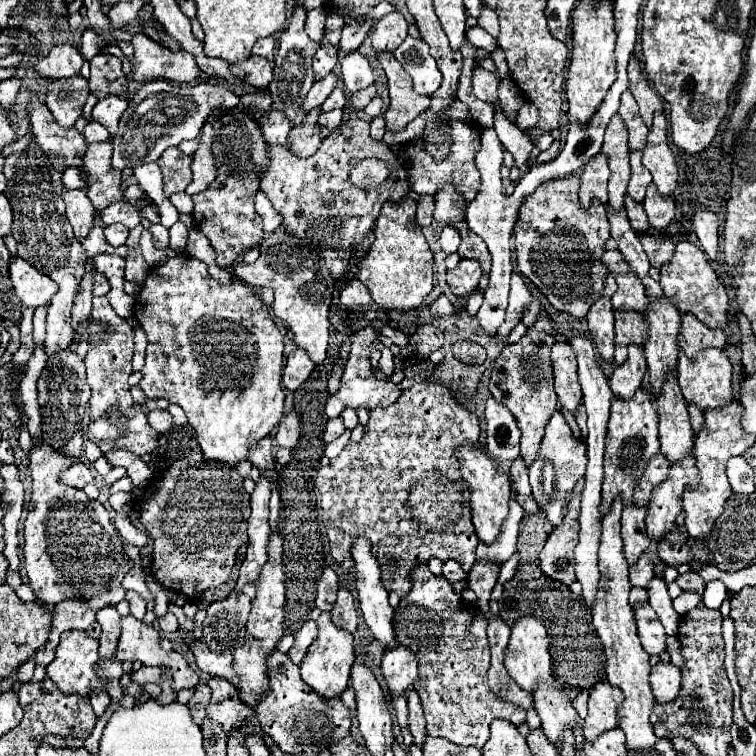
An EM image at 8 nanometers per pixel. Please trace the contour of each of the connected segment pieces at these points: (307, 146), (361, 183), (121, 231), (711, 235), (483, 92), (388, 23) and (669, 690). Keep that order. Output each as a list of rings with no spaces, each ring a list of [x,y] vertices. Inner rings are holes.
[[[314,107],[300,125],[296,125],[290,131],[290,151],[298,157],[308,157],[314,151],[318,151],[322,137],[320,137],[320,125],[318,125],[318,115],[322,107]]]
[[[366,159],[366,161],[360,161],[352,169],[350,183],[358,185],[358,187],[364,187],[364,189],[370,189],[374,185],[380,185],[386,177],[388,177],[388,167],[386,167],[384,161]]]
[[[116,223],[116,225],[108,225],[108,227],[104,229],[104,235],[106,235],[106,239],[108,239],[108,243],[110,243],[110,245],[120,247],[120,245],[124,245],[124,243],[126,243],[128,229],[126,229],[122,223]]]
[[[700,211],[694,215],[694,229],[700,241],[702,251],[708,255],[708,261],[716,261],[718,257],[718,217],[708,211]]]
[[[474,67],[474,75],[472,75],[472,91],[474,91],[474,95],[478,99],[486,101],[486,103],[494,103],[494,101],[498,101],[496,89],[498,89],[496,75],[482,69],[482,67]]]
[[[392,11],[384,15],[372,31],[372,47],[376,51],[394,51],[408,35],[408,23],[402,13]]]
[[[660,661],[658,665],[652,667],[650,687],[658,703],[672,701],[678,695],[678,683],[680,683],[680,669],[676,665]]]

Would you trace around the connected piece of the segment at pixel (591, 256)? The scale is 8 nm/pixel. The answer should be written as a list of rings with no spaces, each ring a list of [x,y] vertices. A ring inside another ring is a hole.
[[[576,175],[550,179],[524,201],[514,225],[514,249],[520,275],[536,285],[554,309],[572,317],[586,317],[608,277],[602,255],[610,227],[606,207],[598,199],[588,209],[580,207],[578,181]]]

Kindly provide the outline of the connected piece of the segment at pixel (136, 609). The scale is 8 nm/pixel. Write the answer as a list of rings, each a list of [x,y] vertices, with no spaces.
[[[128,591],[128,593],[126,593],[126,601],[130,603],[130,613],[132,613],[134,617],[142,619],[144,613],[146,613],[146,601],[144,601],[144,597],[138,595],[138,593],[134,593],[134,591]]]

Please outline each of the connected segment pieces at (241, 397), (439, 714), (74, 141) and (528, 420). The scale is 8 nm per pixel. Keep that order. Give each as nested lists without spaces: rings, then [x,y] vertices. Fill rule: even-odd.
[[[176,255],[174,259],[150,269],[142,291],[136,297],[134,315],[148,335],[146,363],[142,367],[144,379],[140,381],[146,397],[162,397],[180,405],[198,435],[204,457],[236,467],[238,461],[248,457],[250,445],[266,437],[280,423],[284,411],[284,335],[268,307],[252,287],[240,281],[220,285],[210,277],[200,259]]]
[[[418,565],[410,571],[412,589],[400,599],[398,609],[394,611],[394,633],[400,643],[412,649],[420,661],[418,675],[420,679],[414,683],[414,689],[420,695],[422,711],[426,717],[426,733],[432,737],[444,737],[456,745],[474,745],[478,749],[488,741],[488,727],[494,719],[506,719],[514,725],[526,721],[526,711],[518,705],[502,701],[488,687],[486,671],[490,667],[490,645],[486,641],[486,621],[480,617],[478,609],[470,603],[464,603],[452,589],[452,585],[442,577],[434,575],[428,565]]]
[[[40,99],[32,101],[32,105],[28,109],[28,117],[30,117],[32,133],[38,141],[38,145],[42,147],[42,151],[50,153],[54,157],[62,157],[64,167],[76,167],[82,181],[86,181],[82,157],[84,157],[88,145],[86,145],[84,137],[74,127],[70,127],[70,129],[58,127],[54,117],[50,117],[50,111],[44,107],[44,103]]]
[[[546,313],[540,315],[536,325],[528,329],[528,333],[514,345],[506,345],[502,355],[496,357],[494,369],[490,373],[490,393],[498,403],[508,407],[514,415],[516,425],[522,433],[522,459],[526,467],[530,467],[540,451],[540,443],[544,437],[544,427],[548,425],[552,413],[556,411],[556,393],[554,393],[554,377],[552,377],[552,361],[550,361],[550,345],[554,345],[556,335],[552,329],[552,321]]]

